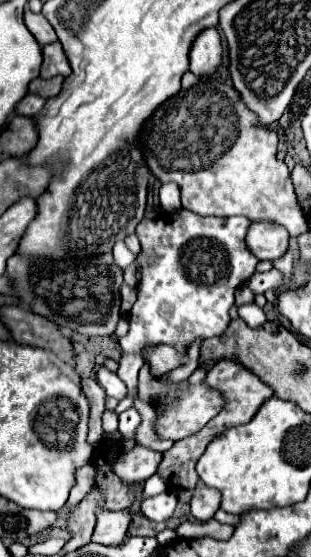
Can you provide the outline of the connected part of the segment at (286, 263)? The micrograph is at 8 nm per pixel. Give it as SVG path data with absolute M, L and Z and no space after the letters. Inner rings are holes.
M289 248L289 250L287 250L287 254L285 254L283 258L279 258L279 260L275 260L275 262L273 262L273 266L275 266L277 270L281 270L285 276L291 276L293 262L295 262L295 252Z

